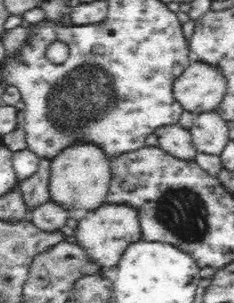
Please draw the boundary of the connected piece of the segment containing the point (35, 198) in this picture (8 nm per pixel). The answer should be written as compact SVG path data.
M41 158L36 172L20 181L19 188L26 203L27 217L30 216L30 210L50 199L50 162L50 158Z

